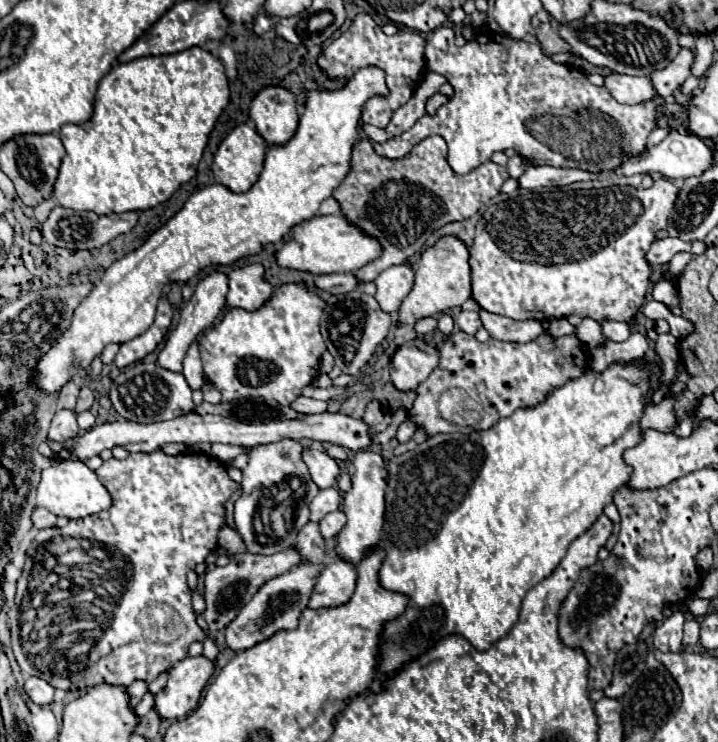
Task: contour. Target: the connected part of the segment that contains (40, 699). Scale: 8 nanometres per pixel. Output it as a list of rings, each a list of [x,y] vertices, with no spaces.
[[[30,676],[26,682],[24,682],[24,690],[26,694],[36,702],[36,704],[50,704],[54,700],[54,688],[46,682],[46,680],[40,680],[36,676]]]

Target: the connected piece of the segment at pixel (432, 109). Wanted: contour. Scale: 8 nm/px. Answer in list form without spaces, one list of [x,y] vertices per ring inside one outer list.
[[[436,92],[434,96],[428,98],[428,102],[426,102],[426,112],[432,116],[432,114],[436,114],[436,110],[438,110],[442,104],[446,104],[446,102],[448,102],[448,98],[444,96],[444,94]]]

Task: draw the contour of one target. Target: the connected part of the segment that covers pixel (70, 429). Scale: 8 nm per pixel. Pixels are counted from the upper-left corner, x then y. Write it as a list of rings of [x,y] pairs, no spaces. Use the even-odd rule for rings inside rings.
[[[62,408],[52,418],[48,438],[56,440],[56,442],[66,442],[66,440],[76,438],[78,432],[80,432],[80,428],[76,424],[76,412],[68,410],[68,408]]]

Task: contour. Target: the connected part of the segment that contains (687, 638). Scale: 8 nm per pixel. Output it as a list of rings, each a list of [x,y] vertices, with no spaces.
[[[688,618],[686,624],[684,624],[684,638],[682,638],[682,644],[684,646],[692,646],[698,642],[698,632],[700,632],[700,626],[694,618]]]

